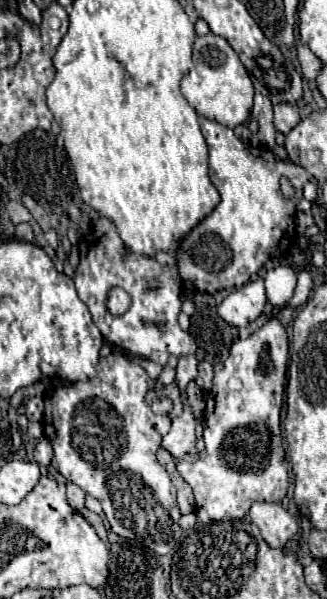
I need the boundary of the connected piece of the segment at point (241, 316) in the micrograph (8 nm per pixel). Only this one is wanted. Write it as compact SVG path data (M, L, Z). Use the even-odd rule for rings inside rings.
M253 280L247 286L231 292L221 304L219 304L219 316L237 328L245 328L249 322L259 318L267 304L265 298L265 286L263 280Z

